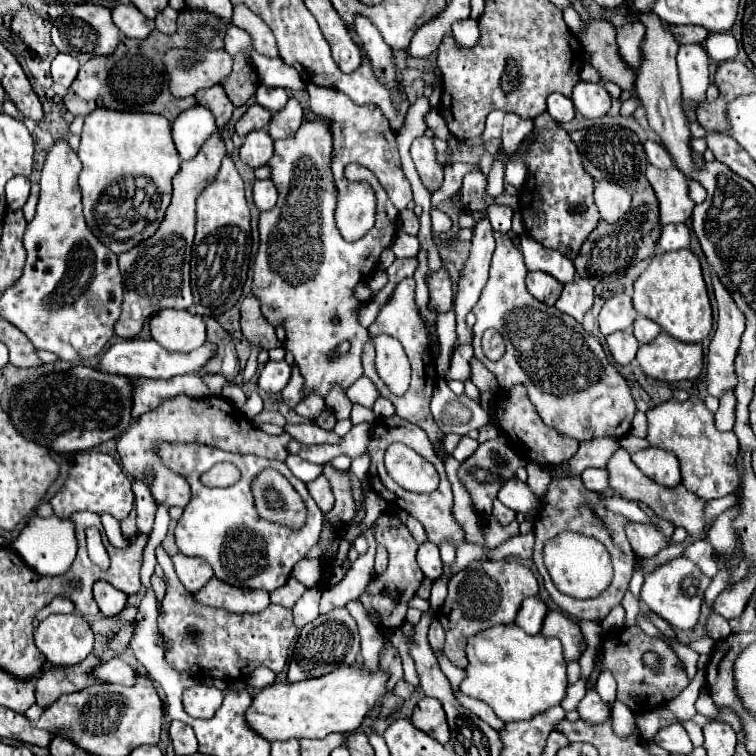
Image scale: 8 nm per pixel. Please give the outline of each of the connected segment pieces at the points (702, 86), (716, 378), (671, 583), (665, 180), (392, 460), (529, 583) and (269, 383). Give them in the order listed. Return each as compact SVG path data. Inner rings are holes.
M699 43L683 45L677 53L677 65L683 85L683 109L687 119L693 123L697 119L697 107L705 101L705 91L709 87L707 51Z
M713 275L713 289L715 289L715 299L717 299L717 305L719 305L719 319L717 319L717 329L715 329L715 335L709 343L709 355L707 355L707 391L711 397L717 397L721 399L723 393L735 389L737 385L737 375L735 375L735 367L733 367L733 361L735 361L735 355L737 355L737 349L739 349L739 339L745 331L745 315L737 309L737 305L733 303L731 295L727 295L727 289L723 287L723 283L719 279L715 279Z
M679 557L679 559L673 559L673 561L665 563L665 565L661 565L659 569L655 569L653 573L649 573L645 577L639 599L655 615L665 619L671 627L675 627L675 629L693 629L697 619L699 619L703 593L709 587L709 583L711 583L711 579L707 579L689 559Z
M647 165L645 177L657 193L661 223L685 223L695 207L689 197L689 179L677 167L663 171L653 165Z
M395 443L385 451L387 473L405 489L433 491L439 485L439 475L431 463L421 455L415 455L407 445Z
M473 561L467 569L455 573L449 581L447 595L447 601L451 603L449 631L453 635L445 635L445 655L451 659L451 663L465 669L469 663L465 657L467 639L493 625L513 623L521 601L527 595L537 595L537 591L539 583L533 571L517 561Z
M267 361L259 373L257 387L267 393L281 393L291 379L291 367L287 361Z

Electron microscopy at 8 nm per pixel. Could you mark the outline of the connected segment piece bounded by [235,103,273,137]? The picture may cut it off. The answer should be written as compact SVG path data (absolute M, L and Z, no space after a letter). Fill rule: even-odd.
M251 105L245 115L237 121L235 125L235 131L239 133L239 137L245 137L249 131L255 131L255 129L267 129L269 121L271 121L273 113L267 111L265 107L261 105Z

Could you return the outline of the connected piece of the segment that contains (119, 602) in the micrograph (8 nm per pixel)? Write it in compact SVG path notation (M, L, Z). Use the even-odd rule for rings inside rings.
M97 581L95 585L93 585L93 595L95 595L95 601L97 601L97 605L99 605L99 609L101 609L101 613L105 615L105 617L115 617L115 615L119 615L123 609L125 609L125 605L127 605L127 593L123 593L123 591L119 591L119 589L115 589L111 583L107 583L107 581Z

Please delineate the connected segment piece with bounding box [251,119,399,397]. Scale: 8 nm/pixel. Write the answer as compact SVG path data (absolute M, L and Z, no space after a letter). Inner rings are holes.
M321 119L303 121L293 137L275 141L275 153L269 165L279 201L259 217L261 245L255 259L251 291L259 295L263 315L271 319L271 325L285 325L285 347L293 353L305 377L305 393L325 397L333 383L347 389L363 375L361 351L371 341L371 335L357 321L361 303L353 297L353 289L377 269L381 251L393 243L399 211L389 203L387 193L373 175L361 175L359 181L369 179L377 195L375 225L359 241L349 243L341 237L335 225L337 189L331 175L331 131ZM335 315L339 315L341 327L331 323ZM341 341L349 341L351 349L343 355L333 355Z

